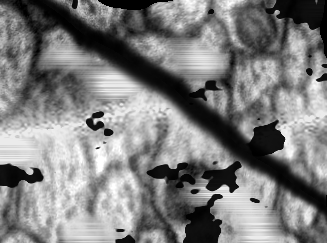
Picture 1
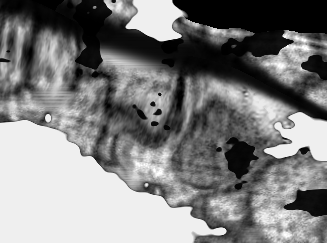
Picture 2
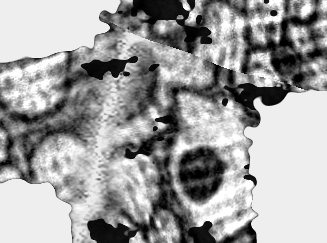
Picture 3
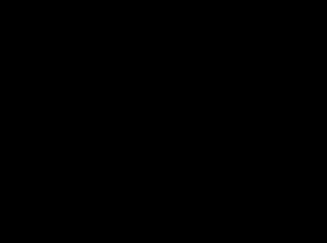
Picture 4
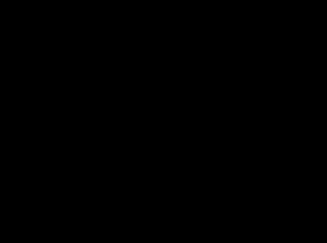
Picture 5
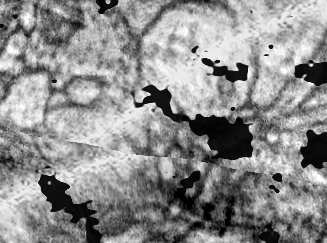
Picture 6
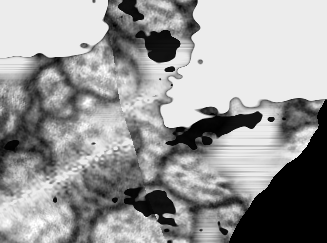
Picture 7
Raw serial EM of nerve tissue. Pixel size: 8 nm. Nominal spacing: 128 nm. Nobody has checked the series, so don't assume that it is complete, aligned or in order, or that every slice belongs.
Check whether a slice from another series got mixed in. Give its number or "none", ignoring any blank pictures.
6

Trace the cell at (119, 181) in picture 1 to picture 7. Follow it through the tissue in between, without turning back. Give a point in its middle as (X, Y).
(197, 176)

